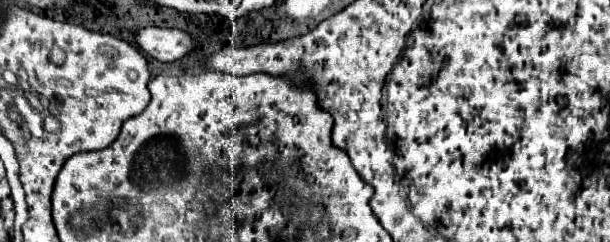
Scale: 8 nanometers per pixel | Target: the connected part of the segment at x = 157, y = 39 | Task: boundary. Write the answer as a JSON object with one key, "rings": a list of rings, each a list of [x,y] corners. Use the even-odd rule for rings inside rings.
{"rings":[[[157,26],[139,28],[135,32],[135,40],[145,54],[149,54],[161,62],[175,62],[197,46],[193,42],[193,38],[189,34],[185,34],[183,30],[157,28]]]}

